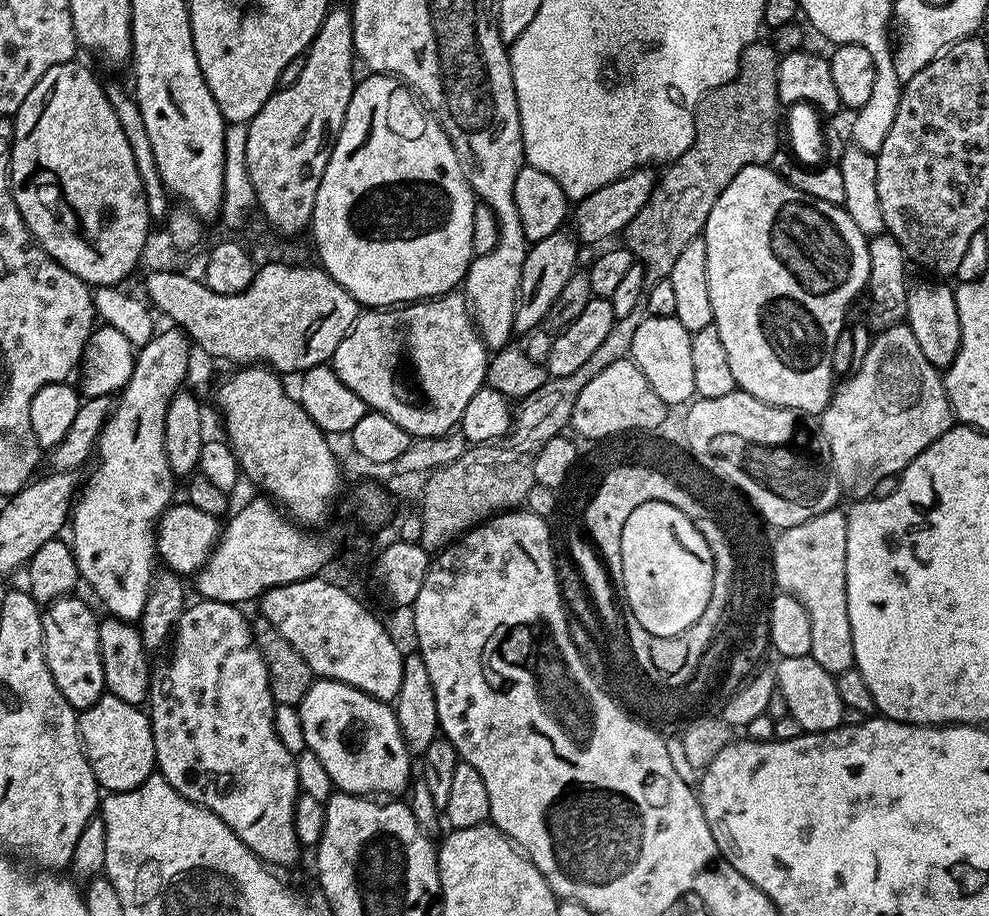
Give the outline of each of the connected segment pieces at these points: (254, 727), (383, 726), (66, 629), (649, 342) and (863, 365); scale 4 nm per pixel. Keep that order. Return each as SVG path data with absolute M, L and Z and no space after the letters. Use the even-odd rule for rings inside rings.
M203 598L195 601L197 604L189 603L185 610L180 615L180 621L177 622L174 631L170 636L170 645L172 644L172 653L168 656L168 661L165 664L160 664L151 669L152 681L148 687L147 707L150 709L150 719L152 722L152 733L154 734L154 754L156 755L156 766L159 775L166 778L166 782L170 782L170 786L174 786L174 790L178 790L178 794L185 796L190 802L194 802L198 806L202 806L206 810L210 810L214 814L218 814L218 818L222 818L222 822L226 822L226 826L230 826L230 830L234 830L234 834L238 834L238 838L246 845L249 852L252 852L258 859L263 860L269 866L277 866L276 864L292 864L299 858L302 853L302 846L298 842L298 838L294 834L294 806L296 805L296 797L300 792L300 783L298 782L298 774L296 773L296 756L292 755L290 750L286 748L279 740L279 736L275 730L275 710L277 703L272 699L270 694L270 678L268 677L268 663L262 658L262 654L256 645L256 639L252 633L252 625L249 617L244 617L239 607L235 604L227 604L226 602L214 602L213 600L205 600Z
M316 678L298 709L307 751L318 754L339 791L368 796L409 787L414 757L402 738L402 730L398 730L395 711L385 701L375 700L349 684Z
M69 594L53 600L43 609L44 617L44 657L50 674L62 690L62 698L70 706L83 710L94 706L100 696L105 695L102 658L98 650L98 616L95 616L82 601L79 595Z
M645 315L644 324L638 326L634 336L636 340L632 343L630 358L640 367L642 374L646 374L646 382L650 382L650 386L654 386L654 394L658 394L658 398L662 398L662 402L666 406L672 406L672 404L687 405L696 396L696 391L694 390L694 369L690 354L692 333L685 332L683 326L676 323L675 316Z
M901 322L885 332L875 333L871 338L872 345L865 350L856 373L841 388L839 385L833 391L831 400L818 416L820 429L826 434L826 442L830 446L834 474L840 483L841 493L845 497L852 496L853 501L869 499L874 486L878 486L882 478L899 476L907 464L914 462L914 458L926 450L926 446L930 446L954 424L952 403L944 388L941 369L926 360L910 325Z

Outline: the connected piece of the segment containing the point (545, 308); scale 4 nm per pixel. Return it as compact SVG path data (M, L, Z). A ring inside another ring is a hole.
M561 230L546 238L535 241L526 254L526 262L522 262L522 278L520 279L520 297L516 299L513 329L517 333L528 332L531 328L543 325L548 312L554 305L558 294L570 278L578 272L576 266L576 248L578 241L571 231Z

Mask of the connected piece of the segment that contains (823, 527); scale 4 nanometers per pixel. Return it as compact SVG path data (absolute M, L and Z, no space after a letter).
M839 507L831 508L826 514L818 514L818 518L810 518L810 522L802 522L798 526L790 526L779 533L771 549L772 575L774 584L781 593L800 601L810 614L810 655L822 670L831 676L841 676L844 672L853 671L854 634L850 630L850 610L846 598L846 526L848 517Z

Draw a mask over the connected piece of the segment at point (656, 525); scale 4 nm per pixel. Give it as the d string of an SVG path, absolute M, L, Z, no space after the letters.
M648 501L638 506L630 518L626 518L626 526L622 526L622 566L626 598L630 602L631 619L637 620L650 634L655 636L677 636L682 634L706 610L706 602L710 602L710 590L714 578L714 566L710 546L706 546L706 538L702 538L696 529L696 522L662 501Z

